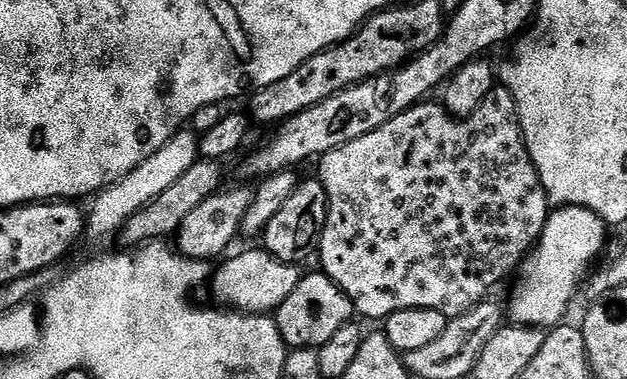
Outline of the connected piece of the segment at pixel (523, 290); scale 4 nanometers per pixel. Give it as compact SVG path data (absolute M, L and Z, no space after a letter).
M575 205L555 208L546 218L542 236L536 242L536 251L531 252L520 266L522 278L510 297L509 320L516 325L528 325L543 331L563 324L565 317L562 316L569 311L582 280L584 285L591 276L590 268L606 245L606 232L606 220L590 209Z

